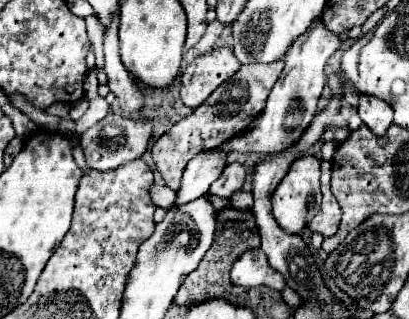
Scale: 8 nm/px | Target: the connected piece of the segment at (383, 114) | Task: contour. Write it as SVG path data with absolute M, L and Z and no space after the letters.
M361 95L359 99L359 117L363 119L363 123L375 133L375 135L383 135L391 123L393 123L393 109L371 95Z

